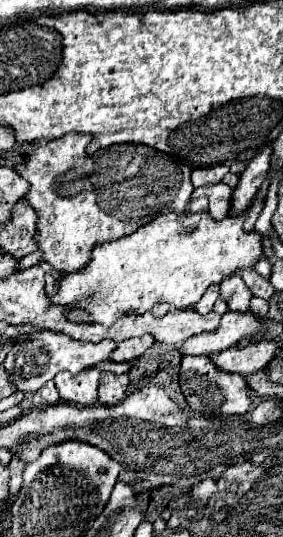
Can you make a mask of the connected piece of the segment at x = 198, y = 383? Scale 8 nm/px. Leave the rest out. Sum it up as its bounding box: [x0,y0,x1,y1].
[179,356,251,416]

